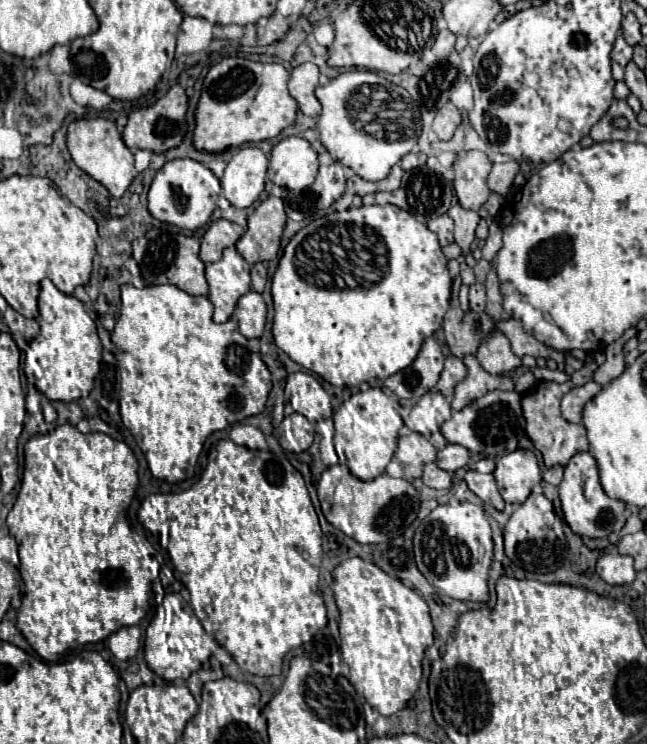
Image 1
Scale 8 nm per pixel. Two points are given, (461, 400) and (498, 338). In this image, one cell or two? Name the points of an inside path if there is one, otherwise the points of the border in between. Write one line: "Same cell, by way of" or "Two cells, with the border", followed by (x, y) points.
Two cells, with the border (475, 354), (475, 356), (478, 358), (478, 361), (480, 362), (480, 365), (486, 371), (488, 371), (488, 373), (491, 373), (492, 375), (510, 375)

